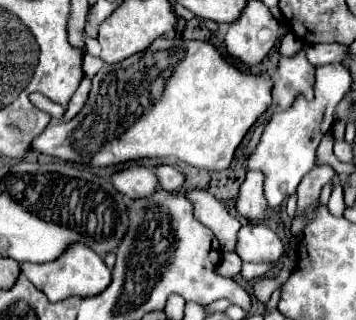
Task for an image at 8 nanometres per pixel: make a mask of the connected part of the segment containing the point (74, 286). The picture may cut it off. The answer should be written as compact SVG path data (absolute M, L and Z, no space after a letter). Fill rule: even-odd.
M70 245L70 249L66 249L66 253L62 253L62 257L58 257L58 261L50 261L50 263L42 263L42 265L22 263L20 269L22 269L22 275L26 275L34 283L34 287L44 291L44 295L52 303L62 301L72 295L78 295L78 297L98 295L112 281L112 273L106 267L106 263L102 261L102 257L98 253L94 253L92 249L86 249L86 245Z

